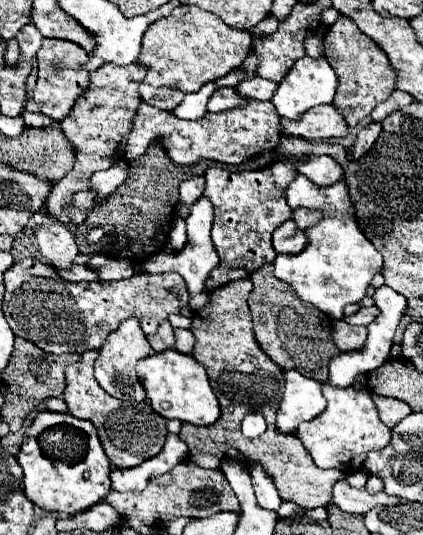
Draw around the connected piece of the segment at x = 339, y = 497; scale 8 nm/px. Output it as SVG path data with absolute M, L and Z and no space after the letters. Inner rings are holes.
M346 476L338 478L334 482L334 492L332 492L332 504L340 506L344 512L350 514L366 514L368 510L372 510L378 504L388 504L388 506L398 506L404 500L398 496L390 496L386 492L380 494L368 494L366 490L356 490L348 484Z

